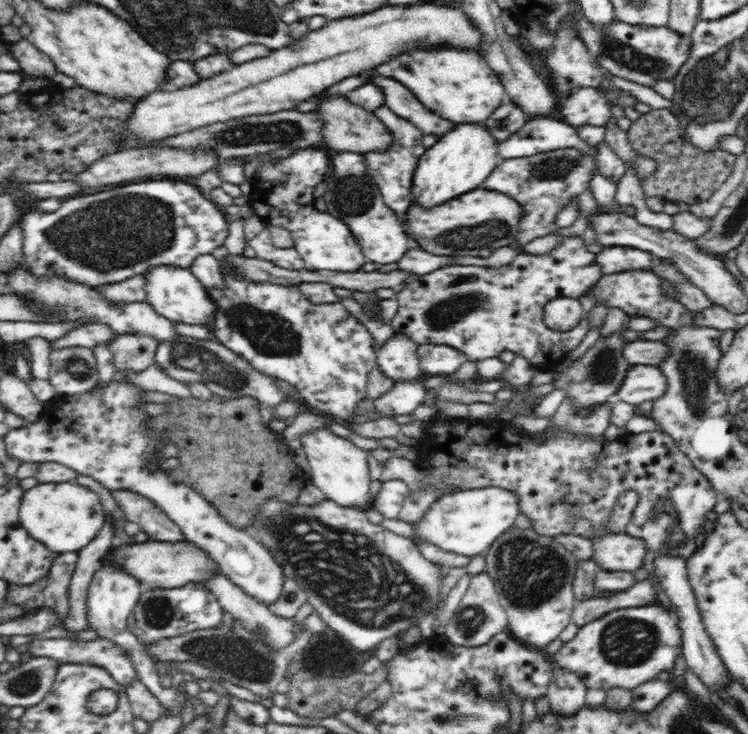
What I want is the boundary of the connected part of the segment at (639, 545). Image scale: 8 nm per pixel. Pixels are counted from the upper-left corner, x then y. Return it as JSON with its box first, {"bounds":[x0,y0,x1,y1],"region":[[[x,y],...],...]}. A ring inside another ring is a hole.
{"bounds":[592,533,648,572],"region":[[[625,533],[606,534],[594,538],[592,551],[595,563],[602,570],[621,570],[634,572],[643,566],[644,557],[648,553],[646,543]]]}

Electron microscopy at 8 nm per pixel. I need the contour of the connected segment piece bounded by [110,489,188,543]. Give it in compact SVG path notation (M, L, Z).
M110 490L119 508L130 522L136 522L139 530L151 541L186 543L180 527L160 509L155 502L130 490Z

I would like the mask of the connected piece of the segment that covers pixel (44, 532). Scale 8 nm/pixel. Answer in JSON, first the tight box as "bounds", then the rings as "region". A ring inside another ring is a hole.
{"bounds":[19,483,105,556],"region":[[[40,483],[24,492],[20,500],[19,522],[32,539],[39,541],[57,556],[78,553],[91,545],[105,525],[104,508],[94,491],[76,483]]]}

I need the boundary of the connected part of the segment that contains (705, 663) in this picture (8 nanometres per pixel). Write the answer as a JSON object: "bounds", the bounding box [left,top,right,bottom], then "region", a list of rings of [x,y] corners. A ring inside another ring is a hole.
{"bounds":[654,556,731,691],"region":[[[655,556],[654,573],[666,595],[676,607],[678,615],[678,627],[682,629],[682,652],[687,666],[692,670],[700,681],[708,687],[708,691],[722,689],[731,682],[731,674],[722,662],[716,645],[712,642],[709,632],[704,626],[700,611],[698,610],[695,594],[690,586],[687,573],[687,559],[682,557]]]}

